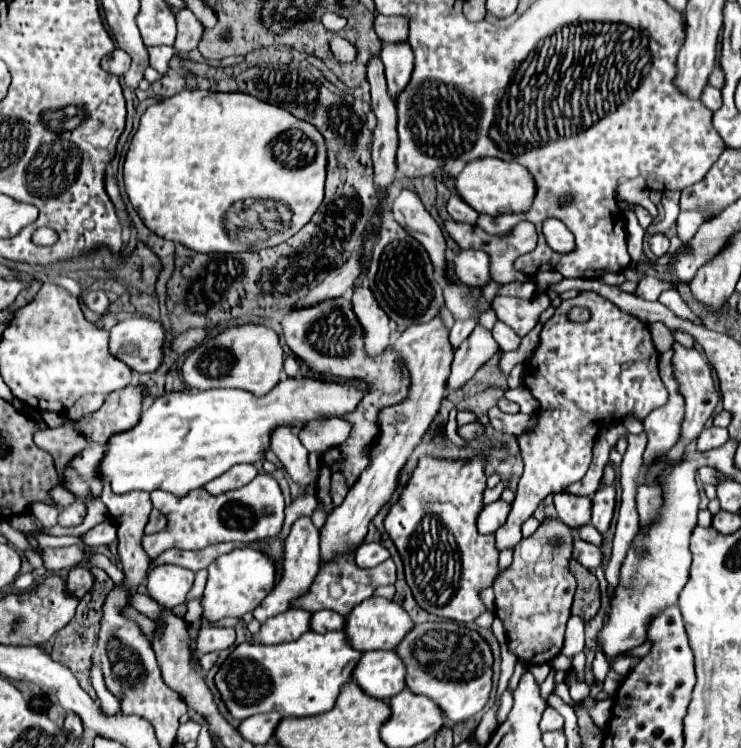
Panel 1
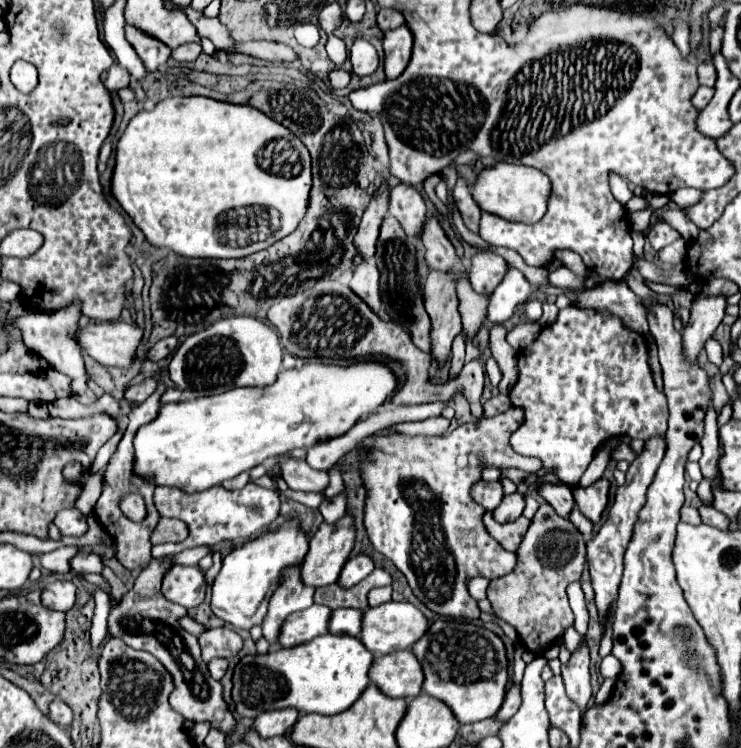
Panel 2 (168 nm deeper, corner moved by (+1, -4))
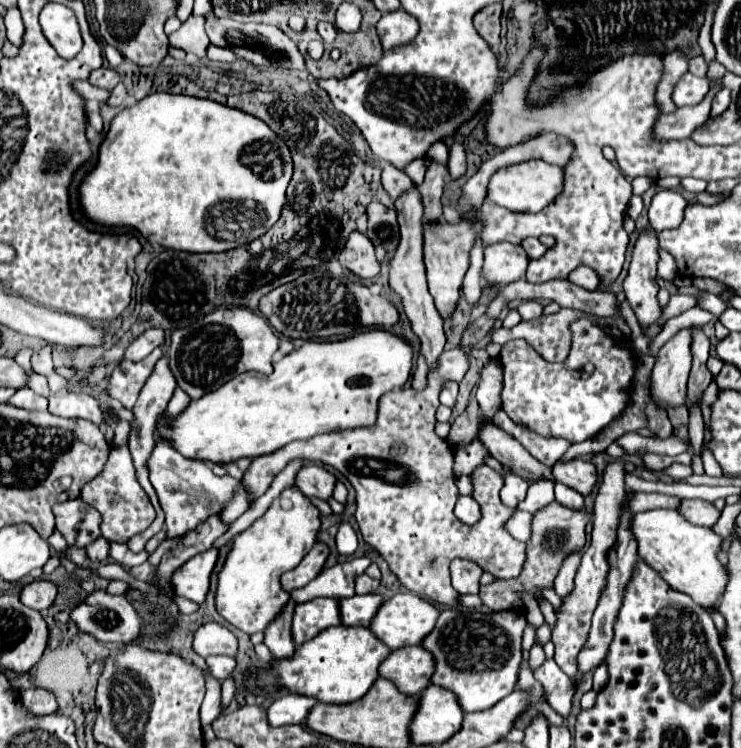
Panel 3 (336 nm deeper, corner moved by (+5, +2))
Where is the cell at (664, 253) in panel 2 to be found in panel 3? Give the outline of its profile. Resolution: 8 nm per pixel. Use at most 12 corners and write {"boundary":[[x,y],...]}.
{"boundary":[[658,250],[658,276],[674,280],[676,260]]}

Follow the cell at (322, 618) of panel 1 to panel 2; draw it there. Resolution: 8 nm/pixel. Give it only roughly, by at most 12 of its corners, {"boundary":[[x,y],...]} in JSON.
{"boundary":[[334,610],[332,634],[360,636],[362,610]]}

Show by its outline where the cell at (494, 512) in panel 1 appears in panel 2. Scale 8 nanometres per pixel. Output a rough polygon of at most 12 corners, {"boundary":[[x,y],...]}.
{"boundary":[[520,492],[504,496],[494,510],[496,522],[512,522],[526,500]]}

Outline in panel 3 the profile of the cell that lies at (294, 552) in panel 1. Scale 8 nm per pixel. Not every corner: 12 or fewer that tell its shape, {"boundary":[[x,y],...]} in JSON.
{"boundary":[[294,606],[280,612],[280,618],[264,630],[264,644],[274,658],[294,654],[290,632]]}

